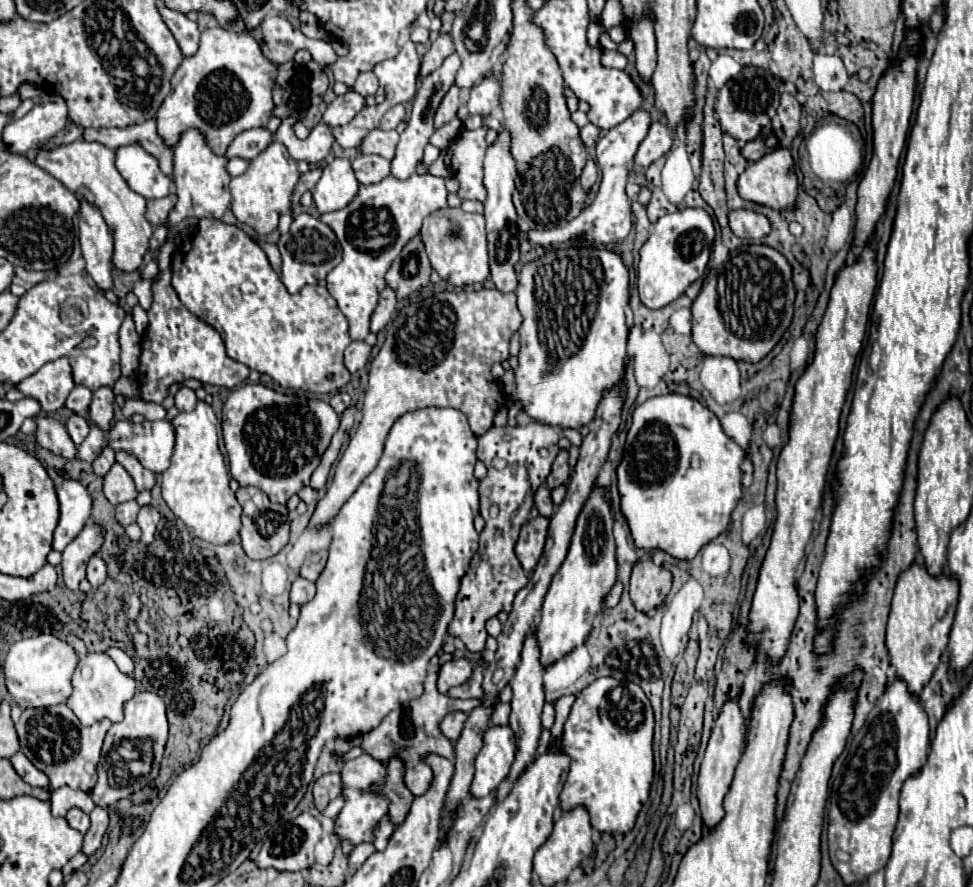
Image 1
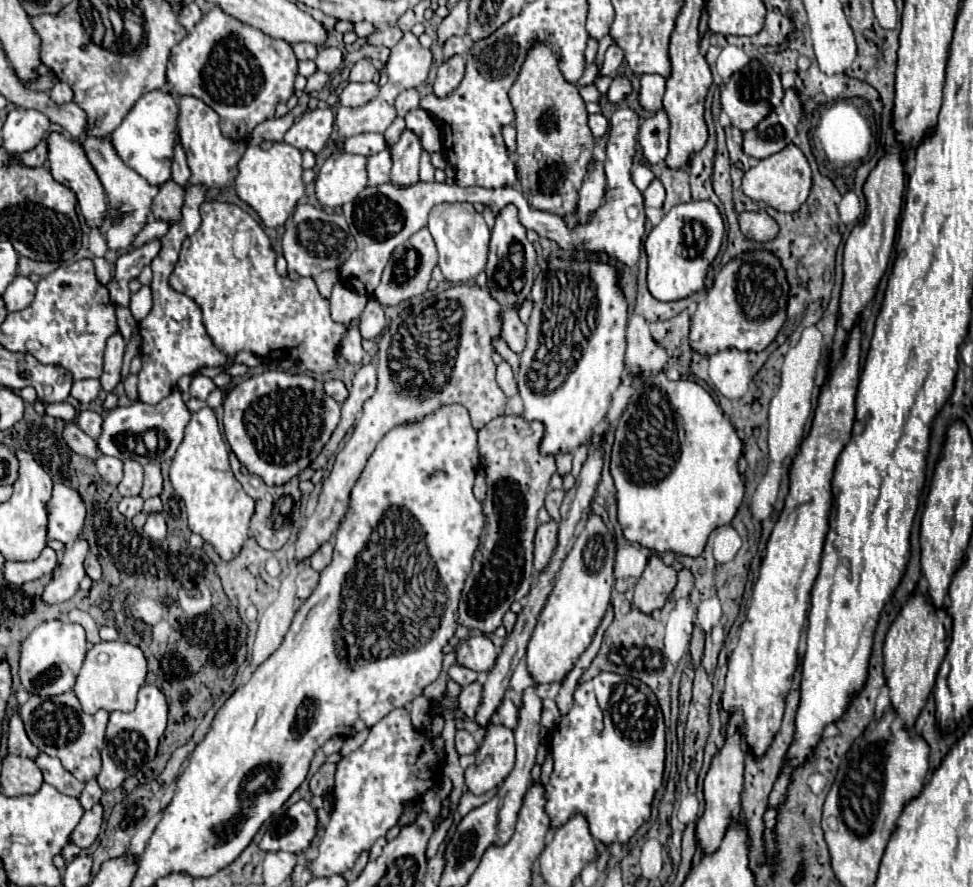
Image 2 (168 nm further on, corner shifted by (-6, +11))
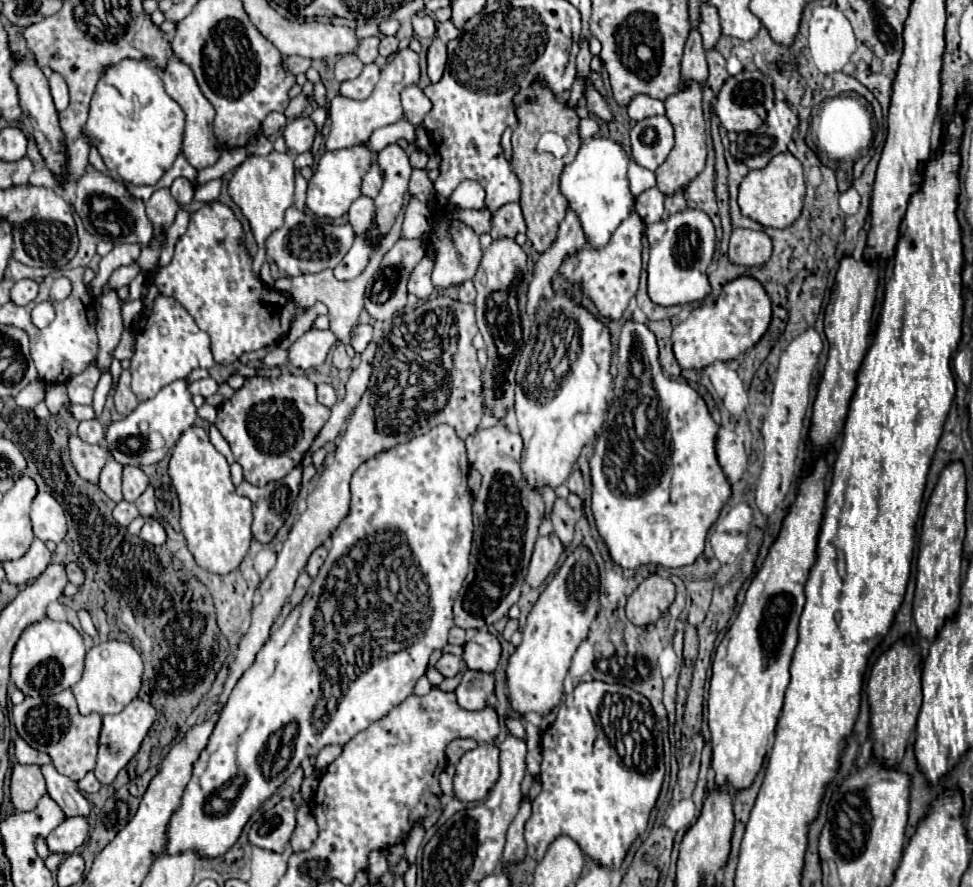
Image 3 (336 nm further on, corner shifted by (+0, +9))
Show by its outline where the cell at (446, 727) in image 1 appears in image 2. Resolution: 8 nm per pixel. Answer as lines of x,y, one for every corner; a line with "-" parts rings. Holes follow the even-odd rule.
474,682
468,686
462,686
460,698
458,698
458,708
466,718
474,718
478,706
480,706
480,698
482,698
482,684

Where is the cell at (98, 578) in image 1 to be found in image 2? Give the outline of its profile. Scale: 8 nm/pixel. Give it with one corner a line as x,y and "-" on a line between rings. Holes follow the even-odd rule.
90,554
90,556
86,558
84,568
86,568
86,574
88,574
94,582
102,578
102,568
100,568
100,562
98,562
98,558
96,558
94,554

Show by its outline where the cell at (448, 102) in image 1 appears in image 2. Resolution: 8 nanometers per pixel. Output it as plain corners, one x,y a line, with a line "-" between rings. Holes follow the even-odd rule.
454,56
448,62
440,64
438,78
434,82
434,94
438,98
450,96
458,88
458,84
462,82
464,72
466,72
466,60
462,56

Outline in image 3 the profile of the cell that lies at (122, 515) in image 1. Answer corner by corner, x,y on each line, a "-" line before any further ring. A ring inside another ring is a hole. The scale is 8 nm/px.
122,500
122,502
118,502
116,508
114,508
114,518
116,518
116,522
118,522
120,526
128,526
136,516
138,516
138,510
136,510
136,506
134,506
132,502

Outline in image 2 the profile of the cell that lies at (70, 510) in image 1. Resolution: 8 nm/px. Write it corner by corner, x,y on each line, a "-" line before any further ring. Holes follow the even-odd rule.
54,484
48,508
48,538
70,544
78,538
86,518
86,504
76,488

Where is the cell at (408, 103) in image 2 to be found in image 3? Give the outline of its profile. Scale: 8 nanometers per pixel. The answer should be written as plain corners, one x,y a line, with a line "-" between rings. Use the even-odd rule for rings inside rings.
412,84
402,90
402,108
404,108
404,118
410,124
422,126
424,116
432,110
432,102
416,84

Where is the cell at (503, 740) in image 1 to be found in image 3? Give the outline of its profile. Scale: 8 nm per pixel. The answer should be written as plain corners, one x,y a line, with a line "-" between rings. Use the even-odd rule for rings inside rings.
484,744
466,752
456,766
454,796
462,802
484,800
494,786
498,772
498,748
494,744

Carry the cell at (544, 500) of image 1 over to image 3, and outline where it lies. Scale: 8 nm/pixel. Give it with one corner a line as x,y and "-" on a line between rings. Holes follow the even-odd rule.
558,498
554,504
554,514
552,514
552,526
554,534
560,538
560,542
568,548
574,538
574,526
576,526
576,514
572,508
566,504
566,500

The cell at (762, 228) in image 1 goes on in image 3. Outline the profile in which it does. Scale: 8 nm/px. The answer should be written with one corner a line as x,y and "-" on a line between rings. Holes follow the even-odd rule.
734,230
730,236
728,258
738,266
762,266
770,260
772,240
764,232

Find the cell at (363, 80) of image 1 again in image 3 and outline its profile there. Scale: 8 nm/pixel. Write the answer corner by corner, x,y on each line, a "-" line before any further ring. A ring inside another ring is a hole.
346,54
346,56
340,56
336,60
336,66
334,66
334,76
338,82
344,82
344,80
352,80
360,74
360,70
364,68
364,64
358,60
356,54

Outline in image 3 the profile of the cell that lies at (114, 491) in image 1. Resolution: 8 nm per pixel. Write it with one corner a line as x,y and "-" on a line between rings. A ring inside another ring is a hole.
124,466
124,478
122,478
122,492
124,500
136,502
136,498
146,490
148,476
140,470
140,466

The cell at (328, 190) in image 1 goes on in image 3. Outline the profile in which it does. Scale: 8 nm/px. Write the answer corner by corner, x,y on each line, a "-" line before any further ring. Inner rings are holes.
366,144
352,146
348,150
336,150
336,152
324,152
322,158
316,164
314,176
308,182
308,198
306,206
312,214
320,218
340,218
348,212
350,204
358,198
358,182
362,182
364,174
370,170
370,166
376,162
378,152
370,150

